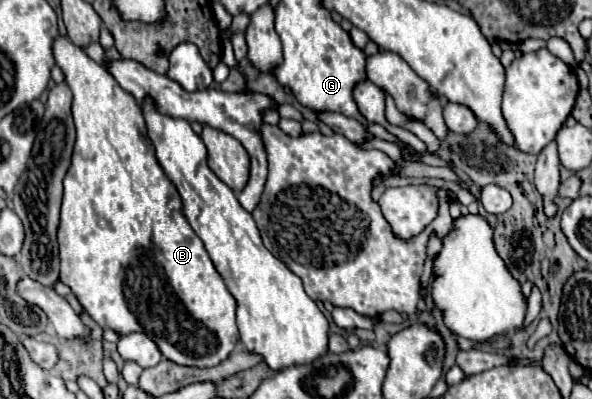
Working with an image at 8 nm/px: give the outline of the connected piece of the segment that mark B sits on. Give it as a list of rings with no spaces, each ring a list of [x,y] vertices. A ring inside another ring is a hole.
[[[66,36],[54,38],[52,52],[54,52],[56,64],[62,68],[64,76],[66,76],[66,84],[74,92],[72,114],[74,114],[74,124],[76,124],[76,142],[74,142],[74,152],[72,152],[72,164],[70,164],[66,178],[64,178],[64,200],[62,200],[60,226],[58,226],[60,282],[64,282],[72,290],[72,294],[82,304],[82,308],[104,330],[114,330],[120,336],[126,336],[126,334],[132,334],[132,332],[144,332],[146,336],[150,336],[156,342],[156,346],[160,348],[164,358],[168,358],[170,362],[182,364],[182,366],[198,366],[198,368],[218,366],[220,362],[224,362],[234,352],[236,344],[240,342],[240,332],[238,332],[238,326],[236,326],[236,320],[234,320],[234,296],[228,292],[222,276],[218,274],[208,252],[204,250],[202,240],[190,228],[190,224],[184,216],[184,210],[182,210],[182,200],[180,200],[178,190],[166,178],[164,170],[160,168],[160,164],[154,158],[152,144],[148,142],[148,136],[144,134],[144,118],[140,114],[138,102],[132,98],[132,94],[124,94],[124,90],[120,90],[120,86],[116,86],[116,82],[112,82],[112,78],[108,78],[108,74],[104,74],[104,68],[100,64],[96,64],[94,60],[90,60],[86,56],[86,52],[80,46],[72,44]],[[100,218],[104,218],[108,222],[106,228],[100,226]]]

